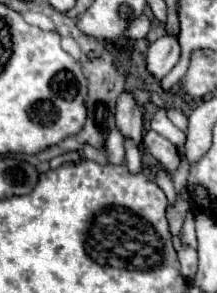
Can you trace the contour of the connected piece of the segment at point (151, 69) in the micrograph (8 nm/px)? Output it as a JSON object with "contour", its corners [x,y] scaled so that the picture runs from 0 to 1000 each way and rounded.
{"contour":[[[751,123],[751,130],[714,137],[677,171],[677,205],[668,205],[677,212],[677,246],[705,266],[742,273],[816,218],[825,184],[834,184],[825,143],[797,123]]]}

